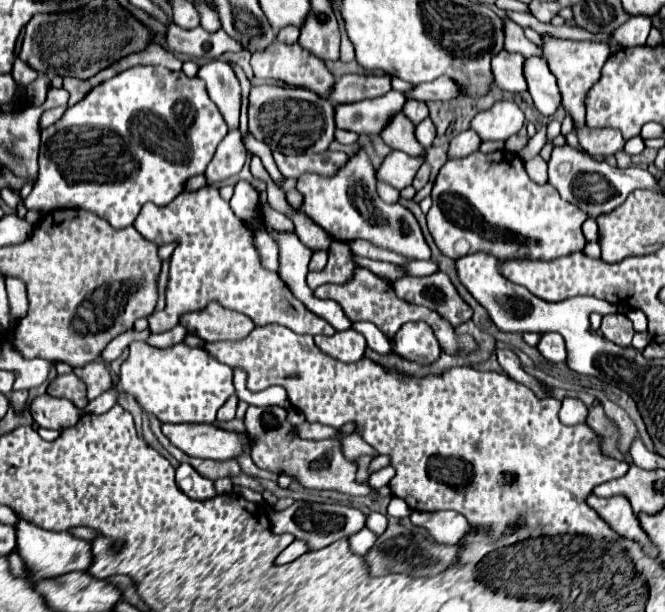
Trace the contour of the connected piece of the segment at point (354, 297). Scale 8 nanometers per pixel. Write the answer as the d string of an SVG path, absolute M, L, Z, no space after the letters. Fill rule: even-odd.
M358 266L358 268L354 268L354 270L356 270L354 276L352 276L350 280L346 280L344 284L322 284L320 288L314 290L314 294L316 294L318 298L332 298L332 300L336 300L336 302L344 308L344 314L346 314L352 322L356 322L356 320L368 320L368 322L376 324L388 338L392 338L392 336L398 332L398 328L400 328L402 324L424 320L424 322L428 322L430 328L434 330L434 334L436 334L436 338L438 338L442 350L456 352L456 350L460 350L460 348L474 348L474 344L470 344L470 338L466 338L466 336L456 336L456 334L454 334L454 328L452 328L444 318L440 318L438 312L428 310L428 308L424 308L424 306L416 306L416 304L410 304L410 302L400 300L400 298L394 294L392 284L386 282L384 278L376 276L376 274L370 272L368 268Z

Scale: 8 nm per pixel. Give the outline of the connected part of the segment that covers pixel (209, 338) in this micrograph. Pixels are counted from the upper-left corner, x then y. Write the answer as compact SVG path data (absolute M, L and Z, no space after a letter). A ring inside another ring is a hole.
M211 302L206 310L182 316L182 326L190 334L200 336L204 342L214 342L242 340L252 332L254 322L244 314L222 308L217 302Z

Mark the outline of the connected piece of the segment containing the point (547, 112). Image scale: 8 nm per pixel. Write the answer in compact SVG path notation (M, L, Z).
M528 58L524 64L524 74L526 74L526 82L528 82L528 92L534 100L536 110L542 116L552 116L558 110L562 96L558 92L556 76L550 72L546 60Z

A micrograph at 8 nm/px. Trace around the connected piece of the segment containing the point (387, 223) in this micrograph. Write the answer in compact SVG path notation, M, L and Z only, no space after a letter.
M364 152L356 154L350 158L350 162L338 170L338 174L334 176L316 176L316 174L304 174L298 178L298 192L304 196L304 204L302 204L302 212L306 212L318 226L322 226L334 240L342 240L342 242L350 242L356 238L364 238L380 248L398 252L404 258L414 258L414 260L430 260L430 246L426 244L422 230L414 218L414 214L410 210L406 210L400 204L386 204L378 198L376 194L376 186L372 184L374 180L374 166L370 164L368 156Z

